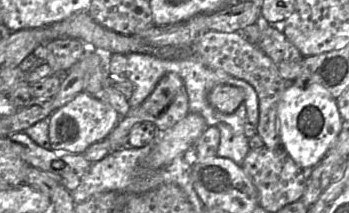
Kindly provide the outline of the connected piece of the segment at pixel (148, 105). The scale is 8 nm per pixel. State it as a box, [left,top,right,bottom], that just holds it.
[109,72,189,152]

